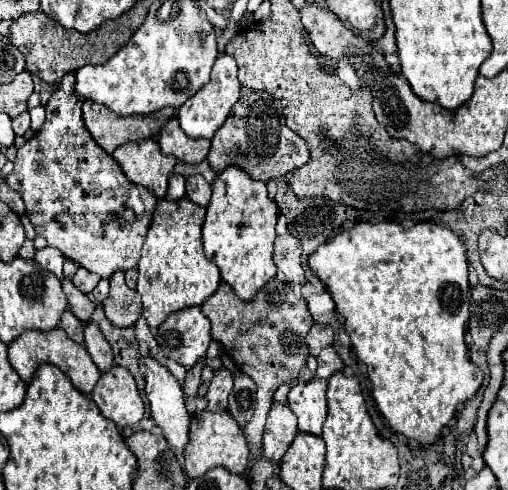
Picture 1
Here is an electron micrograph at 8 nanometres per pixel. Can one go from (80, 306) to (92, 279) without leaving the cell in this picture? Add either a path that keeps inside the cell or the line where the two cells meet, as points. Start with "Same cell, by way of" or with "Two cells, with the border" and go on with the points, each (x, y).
Two cells, with the border (71, 280), (71, 282), (81, 292), (84, 292), (85, 294), (91, 296)

